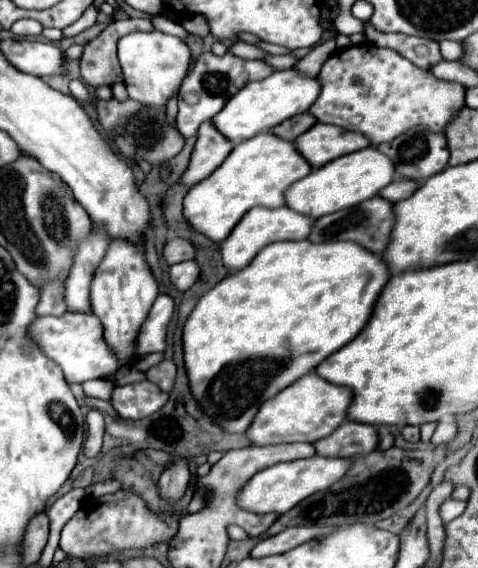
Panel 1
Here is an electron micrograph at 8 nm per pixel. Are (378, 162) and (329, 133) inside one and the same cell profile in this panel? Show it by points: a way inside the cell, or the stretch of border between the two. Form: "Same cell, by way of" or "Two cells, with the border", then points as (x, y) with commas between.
Two cells, with the border (312, 169), (320, 168), (337, 158), (345, 156), (345, 154), (352, 154), (357, 150), (368, 148), (370, 145)

